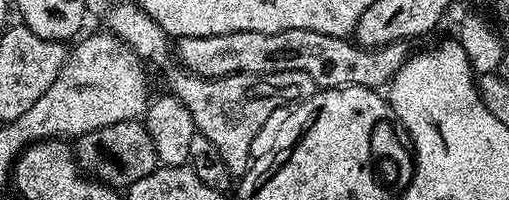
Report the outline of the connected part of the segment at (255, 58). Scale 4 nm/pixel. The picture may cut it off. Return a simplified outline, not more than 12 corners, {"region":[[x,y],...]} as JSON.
{"region":[[303,28],[184,38],[201,78],[305,72],[386,87],[406,41],[364,48]]}

